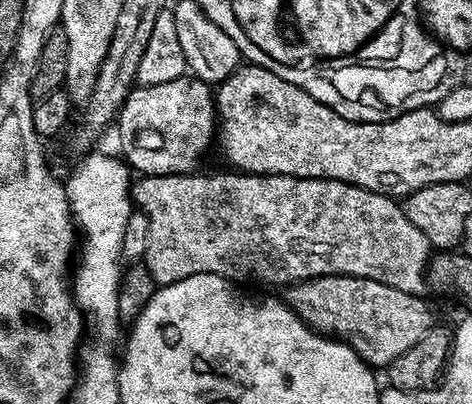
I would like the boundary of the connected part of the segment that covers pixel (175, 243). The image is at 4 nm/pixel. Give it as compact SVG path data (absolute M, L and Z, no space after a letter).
M228 172L142 176L141 182L132 186L132 200L149 218L149 242L143 264L158 286L204 273L230 277L237 283L257 280L280 287L308 281L310 277L352 275L387 283L399 291L418 295L426 292L429 240L407 219L404 208L394 198L326 177Z

